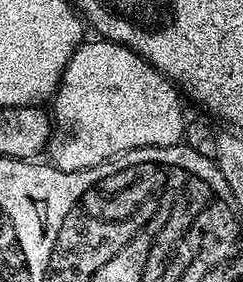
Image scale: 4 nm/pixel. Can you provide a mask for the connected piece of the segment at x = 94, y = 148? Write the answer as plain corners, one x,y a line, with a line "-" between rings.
95,38
92,44
87,43
80,43
72,52
59,79
59,87
53,93
55,112
49,152
55,155
55,167
76,172
82,168
95,168
103,161
122,156
134,148
168,148
170,144
180,143
185,136
185,115
179,105
180,93
176,85
123,44
102,38

